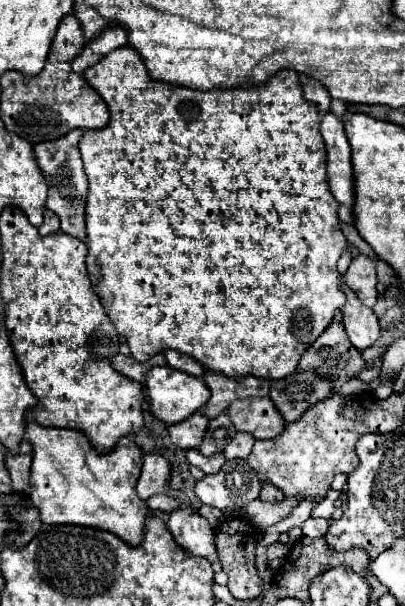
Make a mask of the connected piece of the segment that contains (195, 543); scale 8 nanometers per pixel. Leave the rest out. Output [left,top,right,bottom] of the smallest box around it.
[167,505,219,565]

